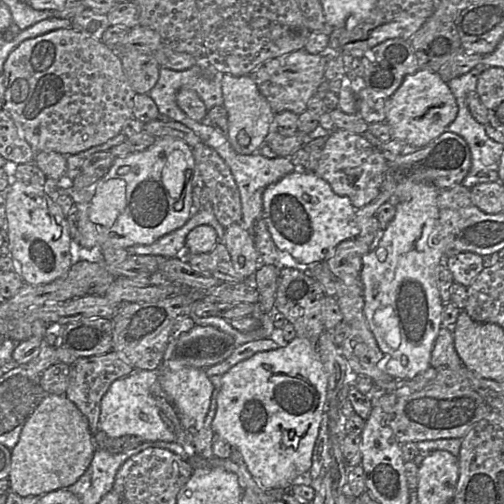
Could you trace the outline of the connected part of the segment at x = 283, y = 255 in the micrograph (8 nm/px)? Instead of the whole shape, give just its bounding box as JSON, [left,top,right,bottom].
[252,217,309,271]

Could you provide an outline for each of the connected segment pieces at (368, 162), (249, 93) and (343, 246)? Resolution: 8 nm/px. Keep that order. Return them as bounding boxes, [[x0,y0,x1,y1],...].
[[314,129,387,209],[221,74,275,155],[325,239,371,284]]

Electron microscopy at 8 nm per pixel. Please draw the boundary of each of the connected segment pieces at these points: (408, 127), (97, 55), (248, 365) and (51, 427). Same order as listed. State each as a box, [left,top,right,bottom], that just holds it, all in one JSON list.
[[385,69,458,149],[1,28,136,156],[212,336,327,489],[8,393,96,497]]

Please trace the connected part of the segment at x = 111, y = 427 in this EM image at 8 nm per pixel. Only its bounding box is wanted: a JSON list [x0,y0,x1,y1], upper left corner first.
[99,370,176,442]

